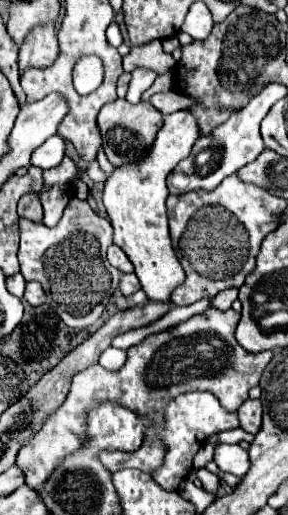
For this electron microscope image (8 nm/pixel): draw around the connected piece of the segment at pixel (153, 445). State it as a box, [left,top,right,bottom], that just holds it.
[16,307,272,489]

